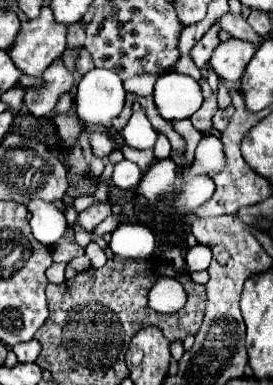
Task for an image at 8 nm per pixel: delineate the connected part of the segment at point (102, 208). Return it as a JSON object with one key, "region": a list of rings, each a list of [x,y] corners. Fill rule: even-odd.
{"region":[[[99,202],[99,204],[93,204],[91,208],[87,208],[85,212],[81,212],[77,216],[77,224],[81,224],[87,232],[93,232],[95,226],[99,222],[103,222],[107,216],[111,216],[111,206],[107,202]]]}

